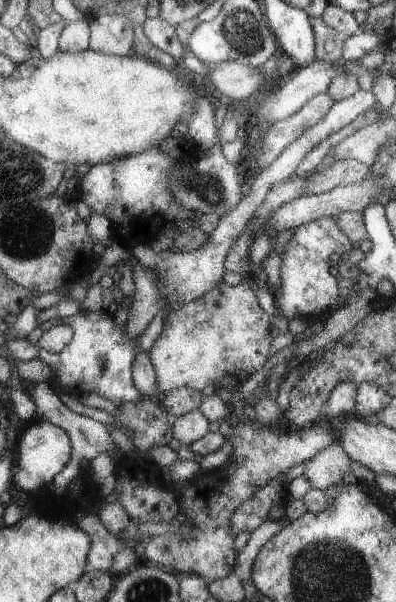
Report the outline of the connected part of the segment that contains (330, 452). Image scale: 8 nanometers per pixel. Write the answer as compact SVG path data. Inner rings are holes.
M334 442L302 463L302 474L310 488L323 489L340 485L343 474L350 471L351 460L343 452L342 445Z

